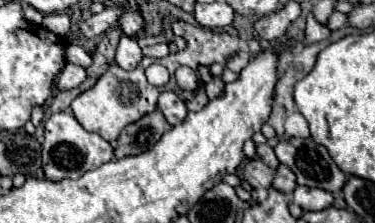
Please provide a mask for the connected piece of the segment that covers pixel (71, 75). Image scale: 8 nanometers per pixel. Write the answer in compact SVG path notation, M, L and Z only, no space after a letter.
M67 64L65 70L59 74L57 86L59 86L59 90L71 90L71 88L77 88L85 78L87 78L85 68L81 68L77 64Z

